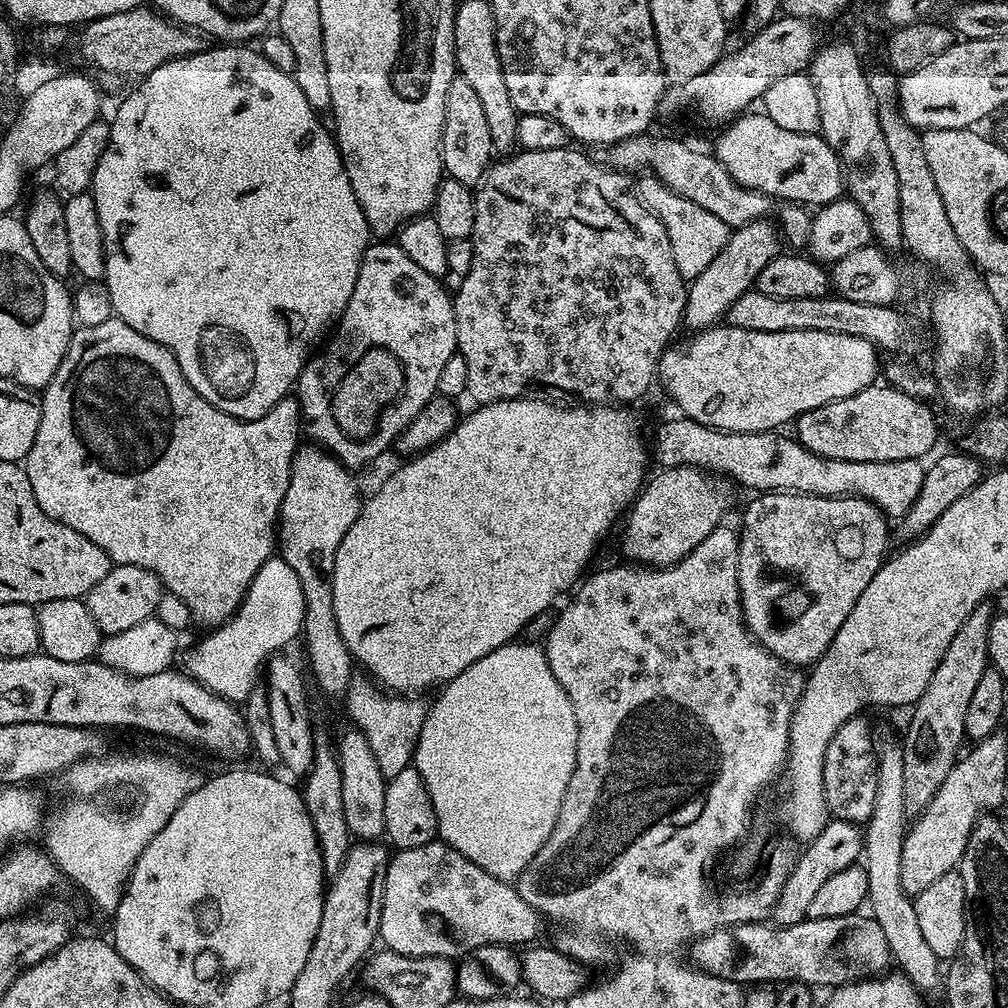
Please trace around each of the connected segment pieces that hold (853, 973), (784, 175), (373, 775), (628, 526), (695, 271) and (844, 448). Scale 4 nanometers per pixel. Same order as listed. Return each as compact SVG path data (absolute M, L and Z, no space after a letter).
M851 912L842 918L809 918L797 924L783 926L773 926L768 922L734 924L698 937L692 941L690 951L691 963L701 972L709 972L712 976L741 986L800 980L809 986L821 984L827 990L835 990L842 984L854 984L859 980L879 977L889 967L887 964L890 964L888 943L886 934L882 934L882 926L878 926L871 915L860 912Z
M752 110L735 117L725 128L728 129L716 140L714 155L720 159L722 166L726 166L734 182L750 190L758 190L763 196L771 196L773 201L795 202L801 206L823 206L845 195L844 166L823 136L814 132L794 134L794 130L785 130L783 126L770 122L770 118L760 110Z
M349 730L334 744L336 761L342 774L342 814L346 814L349 837L360 842L376 842L384 836L386 826L386 778L361 732Z
M683 466L665 468L657 473L641 488L623 521L624 537L620 540L623 559L640 566L667 566L686 558L702 538L721 527L723 520L720 519L732 504L733 485L723 475Z
M641 175L634 187L640 201L660 219L662 226L666 226L670 250L674 254L674 266L678 266L678 274L682 274L684 281L691 282L698 274L702 274L702 270L706 270L706 266L710 266L710 262L714 262L714 258L718 258L722 246L726 246L730 235L726 222L710 214L710 210L702 210L702 206L694 206L694 202L674 194L674 190L667 188L657 176Z
M873 382L869 388L858 390L858 394L850 394L850 398L832 400L797 416L794 436L806 450L826 458L842 458L846 462L920 460L940 436L932 406L906 394L901 388Z

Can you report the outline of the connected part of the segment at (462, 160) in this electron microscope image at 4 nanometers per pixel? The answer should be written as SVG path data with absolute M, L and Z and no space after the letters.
M460 75L450 82L450 90L446 94L446 118L440 152L444 156L445 173L451 179L469 186L479 185L494 160L490 129L482 111L482 102L473 87L466 83L466 78Z

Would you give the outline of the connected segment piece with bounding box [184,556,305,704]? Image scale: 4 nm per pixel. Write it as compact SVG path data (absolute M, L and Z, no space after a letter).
M273 556L254 576L239 610L191 648L186 656L185 671L224 700L243 703L256 686L265 661L301 635L304 614L301 580L284 559Z

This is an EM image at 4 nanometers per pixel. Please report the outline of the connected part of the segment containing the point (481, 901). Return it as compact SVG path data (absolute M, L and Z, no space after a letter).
M439 838L426 842L426 846L401 848L388 861L386 882L382 890L382 918L380 919L380 934L378 940L389 952L397 952L403 956L447 956L449 958L460 958L472 952L478 946L486 946L487 944L506 944L509 946L524 944L523 946L528 946L533 942L539 941L536 939L540 936L540 924L542 925L540 913L535 912L532 907L517 894L515 887L513 887L509 881L499 880L490 874L486 874L486 870L482 870L482 866L470 862L470 858L458 854L458 850L454 850L449 844L445 844L444 841Z

